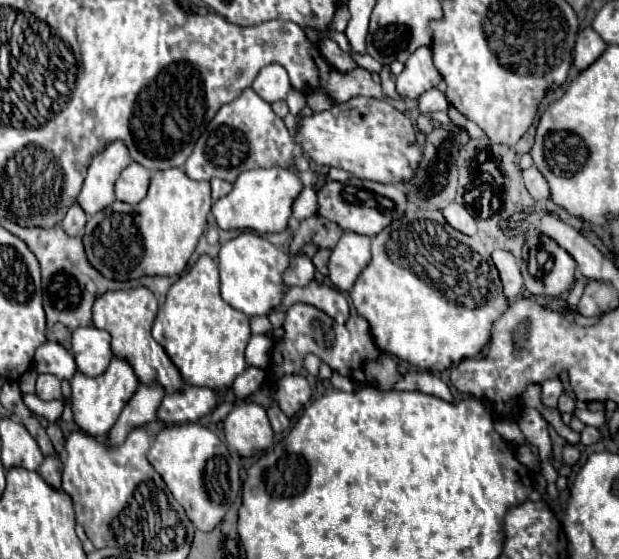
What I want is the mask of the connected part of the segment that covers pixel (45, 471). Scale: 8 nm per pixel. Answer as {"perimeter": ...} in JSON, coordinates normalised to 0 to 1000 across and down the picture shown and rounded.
{"perimeter":[[[73,818],[69,832],[63,835],[63,850],[73,857],[73,864],[79,864],[86,875],[99,875],[99,825],[92,818]]]}

